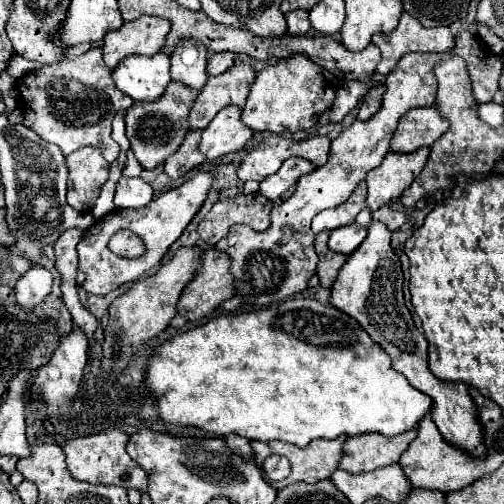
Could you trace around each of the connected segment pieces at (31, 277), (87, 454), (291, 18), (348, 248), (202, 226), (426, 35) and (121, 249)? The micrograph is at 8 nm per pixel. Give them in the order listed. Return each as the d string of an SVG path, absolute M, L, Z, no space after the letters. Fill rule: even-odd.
M33 263L33 267L15 285L17 305L23 309L35 309L35 305L39 305L51 293L51 283L51 273L39 263Z
M107 429L97 435L71 439L65 445L67 455L67 469L71 475L85 483L101 483L101 485L119 485L119 487L133 487L139 491L147 491L147 473L139 469L139 465L133 463L133 459L127 453L127 433L119 429Z
M295 9L295 11L289 11L285 15L285 19L287 19L287 25L289 25L289 35L305 35L311 29L309 11Z
M351 223L345 227L339 227L335 231L331 231L329 237L329 249L335 253L343 253L343 255L351 255L367 237L367 229L363 225Z
M239 193L235 197L221 199L199 223L199 235L205 243L215 245L223 235L227 235L227 229L239 221L249 223L255 231L265 231L271 225L271 207L273 203L261 193Z
M403 13L395 31L375 33L375 37L371 37L371 43L377 45L383 55L381 63L377 65L377 71L387 75L405 53L413 53L413 51L443 53L453 49L455 37L449 31L449 27L425 29L423 25L419 25L419 21L415 21L415 17Z
M119 231L111 237L109 249L121 257L139 257L145 251L145 245L135 233Z

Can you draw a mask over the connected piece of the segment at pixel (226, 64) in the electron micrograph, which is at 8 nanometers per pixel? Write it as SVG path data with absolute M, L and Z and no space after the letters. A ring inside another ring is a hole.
M213 53L211 59L209 59L209 65L207 65L207 75L209 77L215 77L215 75L221 75L225 73L229 67L233 67L235 63L235 55L233 53Z

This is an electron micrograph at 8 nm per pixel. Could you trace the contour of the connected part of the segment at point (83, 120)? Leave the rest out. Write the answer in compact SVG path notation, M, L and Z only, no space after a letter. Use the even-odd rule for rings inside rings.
M99 47L89 49L71 61L45 65L43 69L19 79L15 87L25 101L23 125L43 137L43 141L55 143L63 155L71 155L81 147L93 145L101 149L109 163L119 157L121 149L111 137L111 121L117 111L129 109L133 101L111 85L111 71L107 69Z

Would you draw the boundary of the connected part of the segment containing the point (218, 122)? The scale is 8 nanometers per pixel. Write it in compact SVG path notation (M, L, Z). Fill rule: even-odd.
M229 105L221 109L203 131L199 149L207 159L213 161L225 153L239 151L253 137L253 129L241 121L241 113L239 107Z

